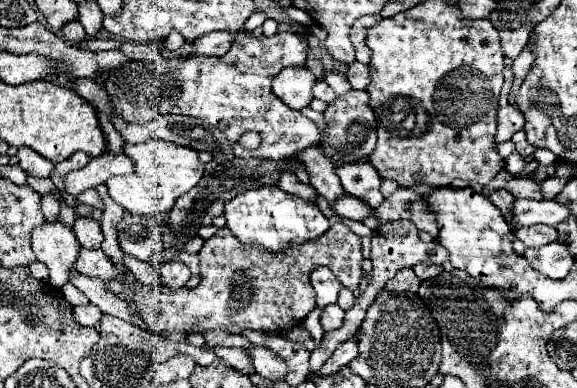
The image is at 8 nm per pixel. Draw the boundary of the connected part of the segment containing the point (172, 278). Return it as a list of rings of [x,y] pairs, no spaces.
[[[170,262],[170,264],[164,264],[164,266],[160,268],[160,274],[162,274],[164,284],[166,284],[168,288],[172,288],[172,290],[178,290],[178,288],[186,286],[188,278],[192,276],[190,268],[188,268],[186,264],[182,264],[182,262]]]

